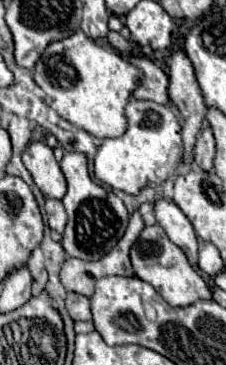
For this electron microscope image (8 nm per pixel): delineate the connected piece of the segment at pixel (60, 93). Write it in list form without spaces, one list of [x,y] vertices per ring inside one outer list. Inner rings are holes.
[[[73,32],[69,38],[49,44],[35,64],[35,82],[47,94],[45,104],[97,138],[115,138],[127,130],[125,104],[139,86],[141,76],[139,68],[111,48],[99,46],[83,32]]]

